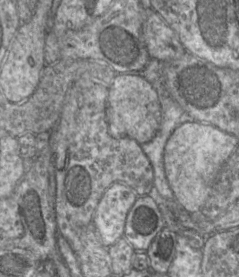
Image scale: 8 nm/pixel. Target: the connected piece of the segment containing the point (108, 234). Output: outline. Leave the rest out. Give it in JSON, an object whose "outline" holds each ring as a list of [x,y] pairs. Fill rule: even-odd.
{"outline":[[[113,183],[104,192],[93,216],[102,244],[109,248],[124,236],[127,215],[138,195],[124,183]]]}

